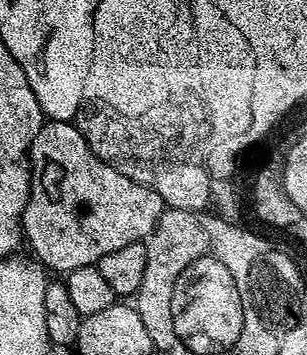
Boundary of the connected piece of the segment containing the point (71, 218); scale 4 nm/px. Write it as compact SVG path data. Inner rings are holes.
M43 122L36 141L32 141L30 153L30 196L22 214L21 234L30 242L33 258L51 272L65 273L72 269L95 266L100 257L124 245L149 240L154 226L160 221L164 199L159 192L140 185L112 165L108 165L88 145L73 122Z

